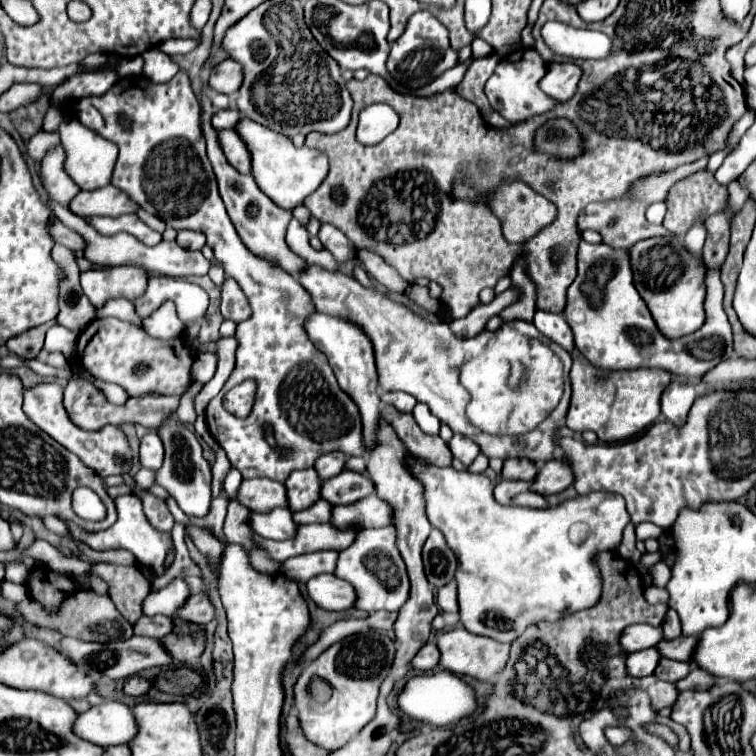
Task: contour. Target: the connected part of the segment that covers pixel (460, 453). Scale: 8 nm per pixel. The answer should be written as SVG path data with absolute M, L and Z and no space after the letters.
M457 433L447 441L447 447L451 449L453 457L455 457L455 459L459 459L465 467L469 467L469 465L471 465L471 461L479 455L477 445L475 445L475 443L471 443L467 437L457 435Z

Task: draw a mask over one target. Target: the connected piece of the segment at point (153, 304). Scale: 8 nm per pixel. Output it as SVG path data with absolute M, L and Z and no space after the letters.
M153 275L149 277L147 291L139 299L135 299L135 311L141 319L145 319L153 311L157 311L165 301L175 303L177 317L185 325L191 325L197 319L203 319L209 305L209 297L201 287L175 277Z

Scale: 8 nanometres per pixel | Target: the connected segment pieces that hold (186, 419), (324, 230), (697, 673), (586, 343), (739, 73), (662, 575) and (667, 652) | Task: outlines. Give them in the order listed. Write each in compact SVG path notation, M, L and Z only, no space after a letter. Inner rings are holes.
M193 383L193 385L189 387L189 391L181 397L181 405L179 405L179 409L177 409L177 417L179 417L179 421L185 423L185 425L193 425L195 419L197 419L191 397L193 397L201 387L203 387L203 385L195 385L195 383Z
M323 223L317 237L321 239L321 243L327 247L327 251L331 251L331 255L333 255L339 263L345 263L345 261L355 259L357 249L349 243L349 239L347 239L337 227L333 227L333 225L329 225L329 223Z
M693 667L689 671L689 675L683 677L683 679L679 679L675 685L677 685L679 691L687 691L687 689L707 689L713 683L715 683L715 679L709 677L709 673L705 673L703 669Z
M581 241L579 245L579 271L575 281L567 289L567 305L563 309L563 317L567 325L573 331L575 347L579 353L597 369L601 371L621 371L621 369L637 369L637 367L653 367L669 371L677 377L703 377L707 371L711 371L721 361L727 361L733 357L733 333L731 325L727 321L727 315L723 308L723 283L719 279L719 269L710 269L705 278L706 296L704 310L707 313L705 323L695 333L681 337L677 341L669 341L657 333L657 327L653 325L653 317L649 317L649 311L639 297L635 285L633 285L633 271L631 271L631 259L629 249L613 249L611 245L591 245L587 241Z
M749 35L749 41L741 41L741 43L733 45L731 49L727 49L727 53L725 53L725 59L729 61L729 65L733 69L733 77L737 81L743 81L743 67L745 67L743 65L743 55L745 55L749 45L751 45L751 35Z
M659 561L648 570L648 573L653 577L653 585L660 588L666 587L671 577L671 570L668 568L664 561Z
M677 637L677 639L663 639L657 643L657 651L661 657L677 659L677 661L691 661L691 653L695 649L697 637Z

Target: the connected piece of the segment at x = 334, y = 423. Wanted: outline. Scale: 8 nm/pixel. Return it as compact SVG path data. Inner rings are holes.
M179 71L169 83L153 83L143 75L123 77L107 93L99 97L83 97L83 99L73 101L71 113L85 127L95 129L95 133L113 141L119 147L119 157L115 163L111 183L123 189L125 193L129 193L129 197L133 197L133 201L137 201L141 209L157 215L169 227L177 231L189 229L189 231L205 233L207 245L215 251L215 257L223 263L225 273L239 283L239 287L249 299L253 315L247 321L239 323L235 331L235 339L239 343L235 351L237 367L229 375L219 395L209 401L209 407L205 411L207 427L211 435L217 439L217 443L225 449L231 465L241 471L243 479L267 477L267 479L283 483L291 471L309 469L313 461L323 453L343 451L345 455L363 455L359 411L355 409L355 403L351 401L351 397L343 393L341 387L337 385L337 379L333 371L329 369L329 363L323 357L323 353L305 337L303 319L315 311L313 303L309 301L309 293L305 293L299 281L289 277L285 271L277 269L271 261L263 261L261 257L249 253L249 249L245 249L245 245L237 237L237 231L233 229L227 217L225 205L217 189L215 173L205 153L205 139L199 127L199 103L191 91L187 73ZM123 117L129 121L127 127L121 123ZM245 379L257 381L257 401L247 421L241 421L225 409L223 397L229 389L243 383ZM263 423L273 425L275 441L277 441L275 449L269 447L263 439L263 431L261 431Z

